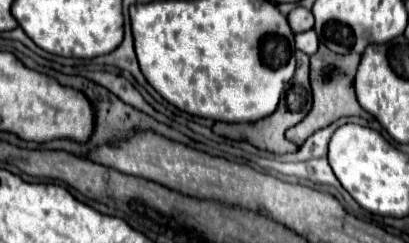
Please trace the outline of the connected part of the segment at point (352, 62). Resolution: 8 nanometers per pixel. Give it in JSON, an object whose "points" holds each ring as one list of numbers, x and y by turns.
{"points":[[320,45,318,53,310,57,310,85,312,85,312,109,310,113,294,127,290,127,286,131,286,139,292,141,294,145,302,145,312,133,316,133,318,129,328,127,330,123,334,123,340,117,350,117,350,115,358,115,364,119,372,119,372,115,368,111,364,111,356,99,354,93,354,75,360,63,360,55,338,55,328,51,324,45]]}

